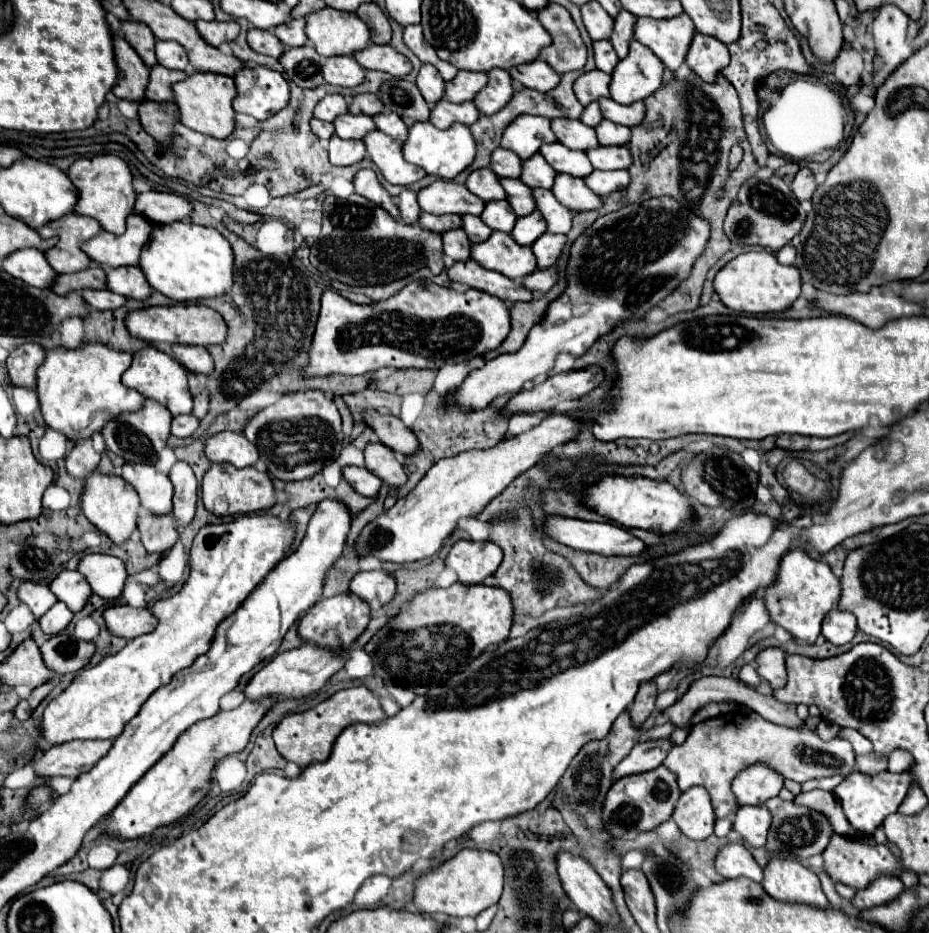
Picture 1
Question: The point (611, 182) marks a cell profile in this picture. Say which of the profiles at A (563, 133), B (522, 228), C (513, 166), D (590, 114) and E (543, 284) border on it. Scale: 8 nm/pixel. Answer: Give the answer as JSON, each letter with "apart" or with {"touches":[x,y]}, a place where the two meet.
{"A":"apart","B":"apart","C":"apart","D":"apart","E":"apart"}

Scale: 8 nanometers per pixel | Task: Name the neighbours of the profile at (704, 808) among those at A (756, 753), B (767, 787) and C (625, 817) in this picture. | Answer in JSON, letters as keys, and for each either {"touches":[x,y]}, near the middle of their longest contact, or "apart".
{"A":{"touches":[708,796]},"B":"apart","C":{"touches":[675,804]}}

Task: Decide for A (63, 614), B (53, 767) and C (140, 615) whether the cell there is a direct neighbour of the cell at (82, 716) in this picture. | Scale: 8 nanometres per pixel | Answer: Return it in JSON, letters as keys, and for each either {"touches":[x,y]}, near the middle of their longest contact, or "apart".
{"A":"apart","B":{"touches":[73,740]},"C":{"touches":[152,629]}}

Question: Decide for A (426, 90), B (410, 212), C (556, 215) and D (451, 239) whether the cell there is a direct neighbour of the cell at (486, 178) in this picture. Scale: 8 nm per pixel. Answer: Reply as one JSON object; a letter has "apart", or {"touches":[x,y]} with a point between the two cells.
{"A":"apart","B":"apart","C":"apart","D":"apart"}

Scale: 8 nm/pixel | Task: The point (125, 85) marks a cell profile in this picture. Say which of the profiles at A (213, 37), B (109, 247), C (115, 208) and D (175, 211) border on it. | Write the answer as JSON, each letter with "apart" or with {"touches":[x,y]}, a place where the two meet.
{"A":"apart","B":"apart","C":"apart","D":"apart"}

